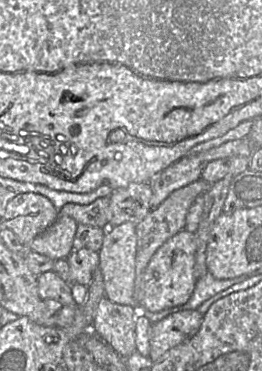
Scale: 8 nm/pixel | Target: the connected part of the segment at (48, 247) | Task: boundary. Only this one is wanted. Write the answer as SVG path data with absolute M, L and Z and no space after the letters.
M60 212L55 222L28 244L34 252L54 260L67 259L74 250L77 227L73 218Z

